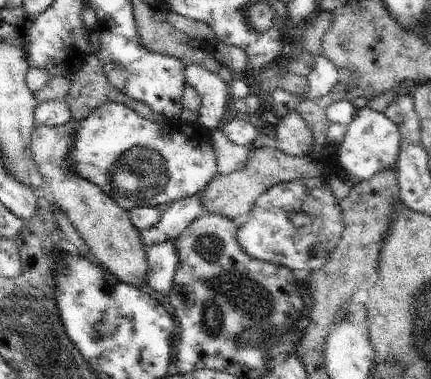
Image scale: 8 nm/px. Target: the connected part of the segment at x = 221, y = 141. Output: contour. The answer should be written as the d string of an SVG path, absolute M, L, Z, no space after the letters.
M276 125L266 138L261 138L258 142L246 146L237 145L235 142L228 140L220 128L211 131L211 141L216 151L217 173L227 175L234 171L244 170L255 148L266 147L276 142L277 139L273 133L275 128Z

